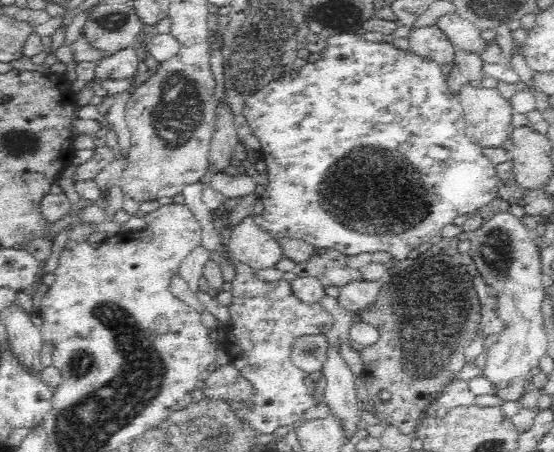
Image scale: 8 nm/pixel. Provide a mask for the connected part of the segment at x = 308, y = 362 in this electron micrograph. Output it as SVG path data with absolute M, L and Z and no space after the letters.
M307 335L294 341L291 352L293 363L308 376L320 371L327 357L327 339L325 335Z

